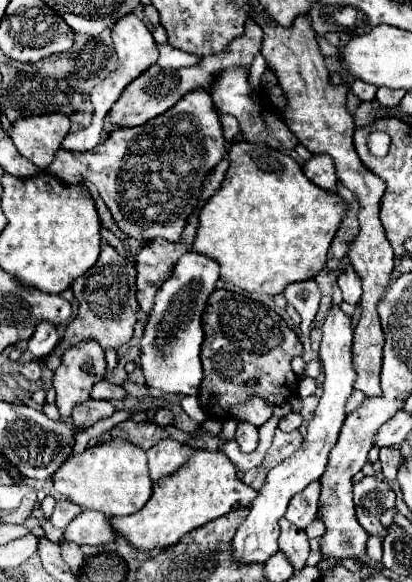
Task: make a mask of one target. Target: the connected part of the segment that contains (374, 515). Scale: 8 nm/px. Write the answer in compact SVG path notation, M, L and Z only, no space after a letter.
M363 477L359 483L353 485L355 493L355 509L357 509L357 519L363 525L363 529L371 535L387 535L387 529L381 527L379 517L383 511L395 507L395 491L387 485L381 483L377 477Z

